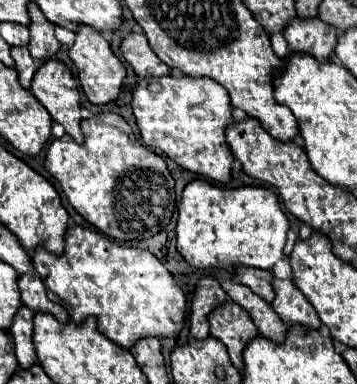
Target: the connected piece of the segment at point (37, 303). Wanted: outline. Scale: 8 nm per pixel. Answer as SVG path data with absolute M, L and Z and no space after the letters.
M23 274L23 276L19 276L17 284L19 284L19 290L21 290L21 302L25 306L29 306L33 312L49 312L49 314L59 316L61 322L67 320L67 310L61 304L49 300L47 288L45 288L41 278Z

